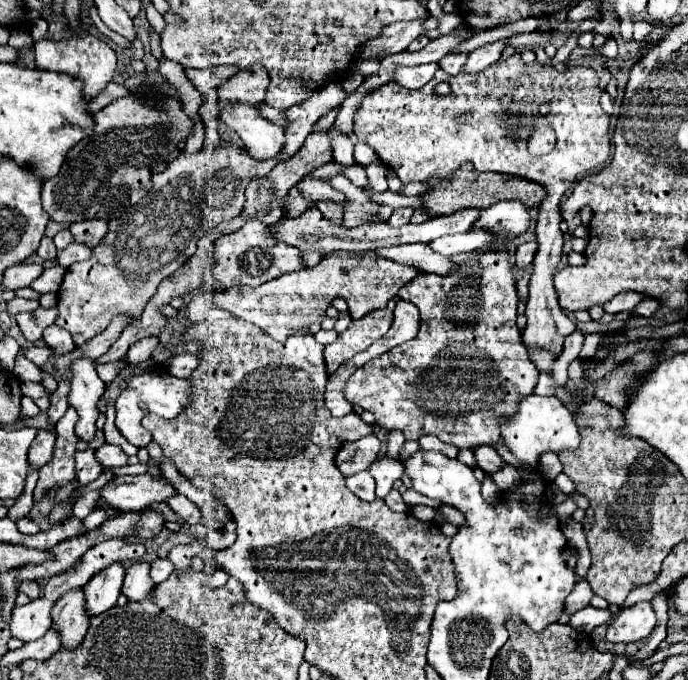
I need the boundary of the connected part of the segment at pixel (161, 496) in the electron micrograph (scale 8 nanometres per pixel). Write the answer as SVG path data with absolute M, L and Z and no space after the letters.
M150 473L116 477L102 489L102 499L106 499L110 507L122 511L138 511L152 503L164 503L172 495L176 495L174 485Z

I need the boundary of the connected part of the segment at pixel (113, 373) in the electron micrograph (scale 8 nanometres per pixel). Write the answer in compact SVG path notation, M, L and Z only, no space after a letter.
M118 360L106 364L100 364L96 367L96 371L100 379L107 384L111 383L127 366L128 363L126 361Z

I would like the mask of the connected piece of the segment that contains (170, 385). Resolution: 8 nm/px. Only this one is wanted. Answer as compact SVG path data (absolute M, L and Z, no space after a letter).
M150 367L148 371L134 375L126 389L118 395L116 399L116 427L118 431L137 448L144 448L153 439L151 433L142 427L141 420L146 413L156 413L164 419L174 419L176 415L180 415L188 403L190 403L190 395L192 395L192 383L188 379L180 379L174 377L166 371L166 367Z

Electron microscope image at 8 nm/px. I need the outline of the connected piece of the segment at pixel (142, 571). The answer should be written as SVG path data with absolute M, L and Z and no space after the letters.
M134 563L128 567L126 577L124 577L124 587L122 593L130 601L146 601L150 599L150 593L154 591L156 583L148 575L148 563Z

